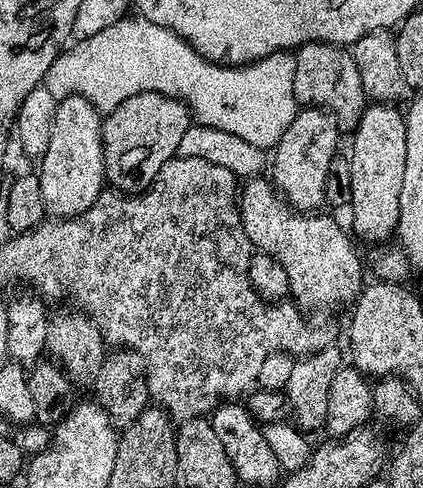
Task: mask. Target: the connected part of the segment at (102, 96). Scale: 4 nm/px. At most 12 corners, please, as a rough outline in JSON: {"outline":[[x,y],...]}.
{"outline":[[125,16],[61,50],[42,85],[110,113],[141,92],[267,151],[298,113],[295,53],[204,58]]}

